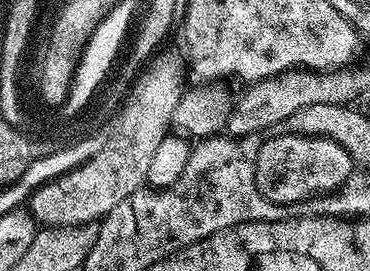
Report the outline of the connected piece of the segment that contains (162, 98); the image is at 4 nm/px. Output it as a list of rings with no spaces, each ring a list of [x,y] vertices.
[[[156,52],[147,61],[145,68],[138,74],[138,80],[130,88],[117,117],[119,130],[116,131],[115,138],[104,143],[101,151],[97,151],[97,155],[86,161],[84,165],[79,165],[70,173],[61,174],[60,177],[45,182],[32,194],[29,200],[29,211],[40,226],[70,227],[98,222],[106,217],[109,211],[113,211],[113,207],[117,207],[117,203],[121,203],[126,197],[133,195],[133,191],[144,188],[149,175],[149,163],[153,163],[153,154],[161,144],[161,139],[169,136],[169,130],[173,125],[174,111],[185,92],[187,85],[185,83],[189,81],[189,65],[184,54],[182,52],[179,52],[180,54],[163,52]]]

